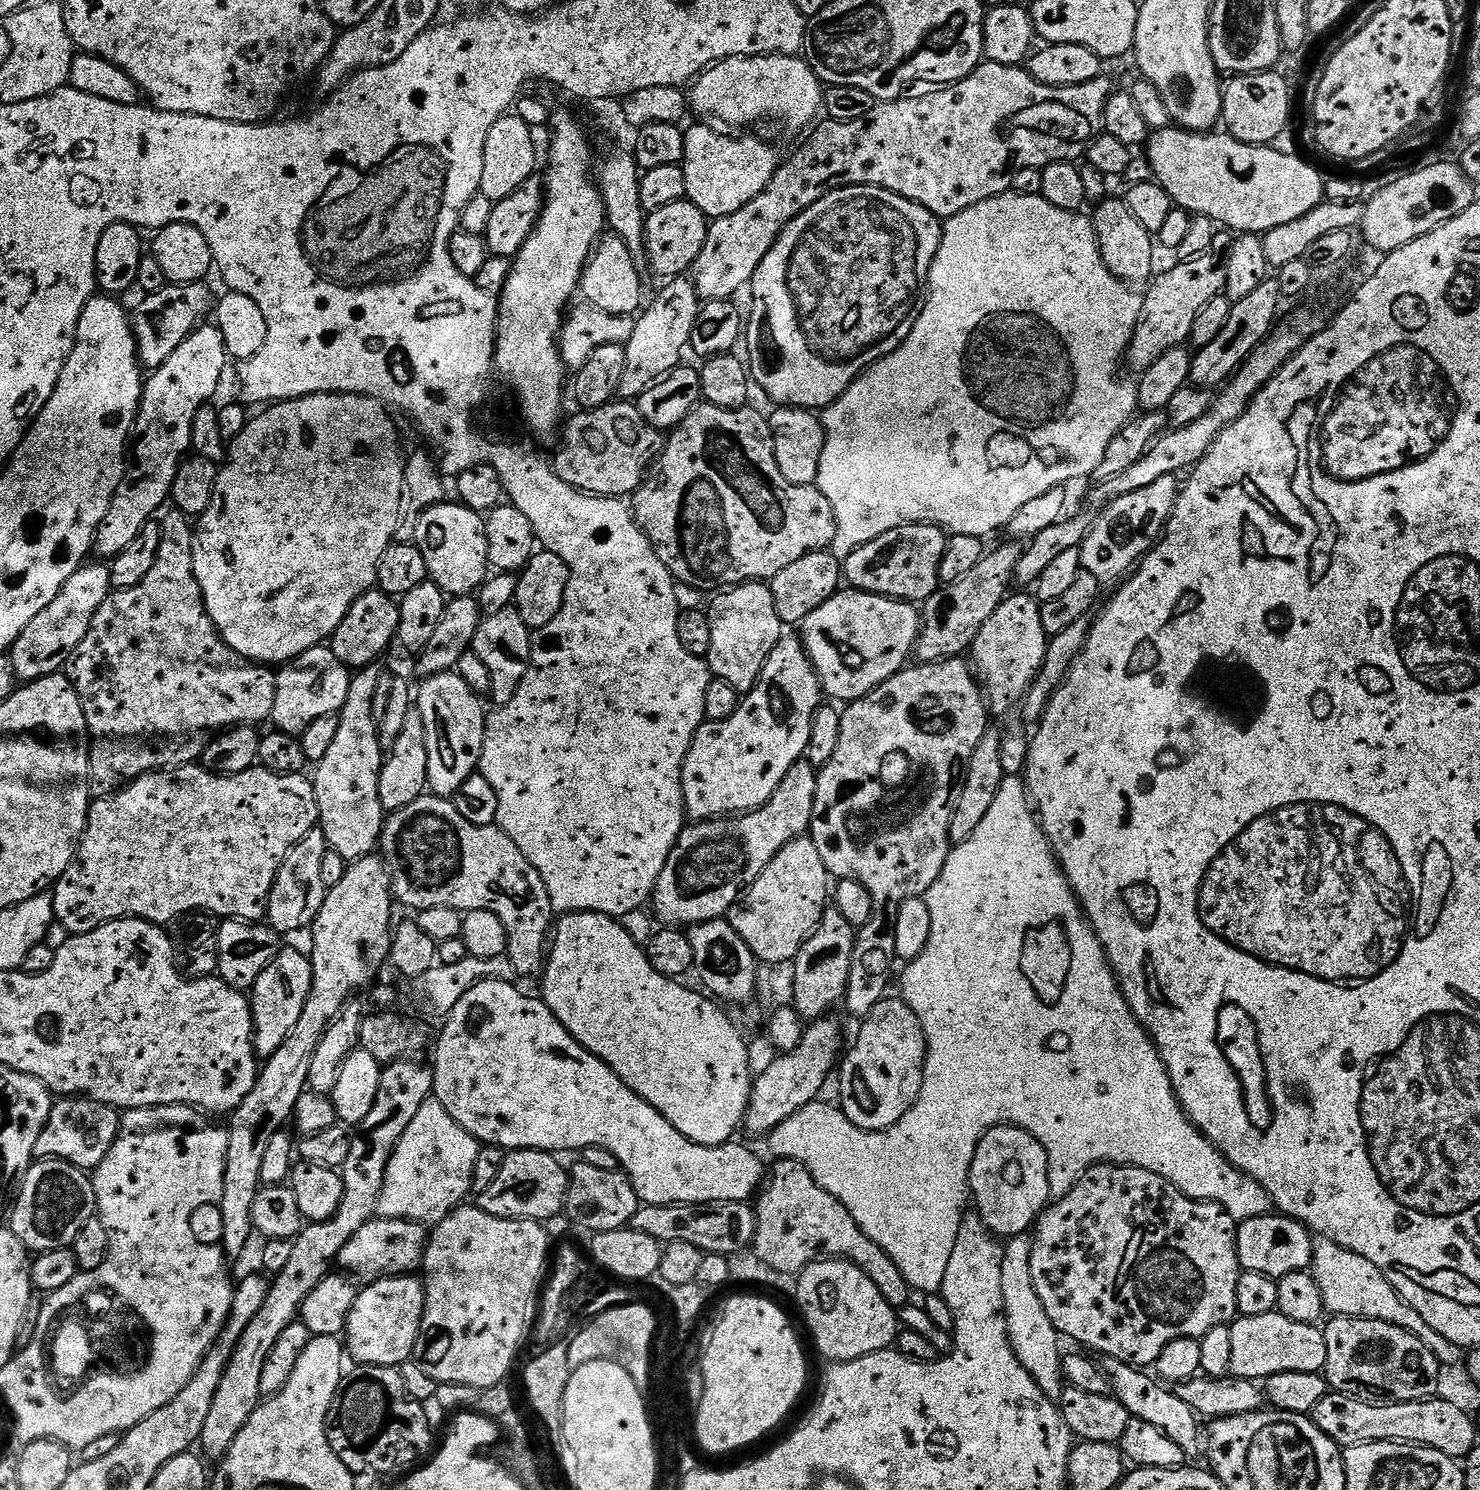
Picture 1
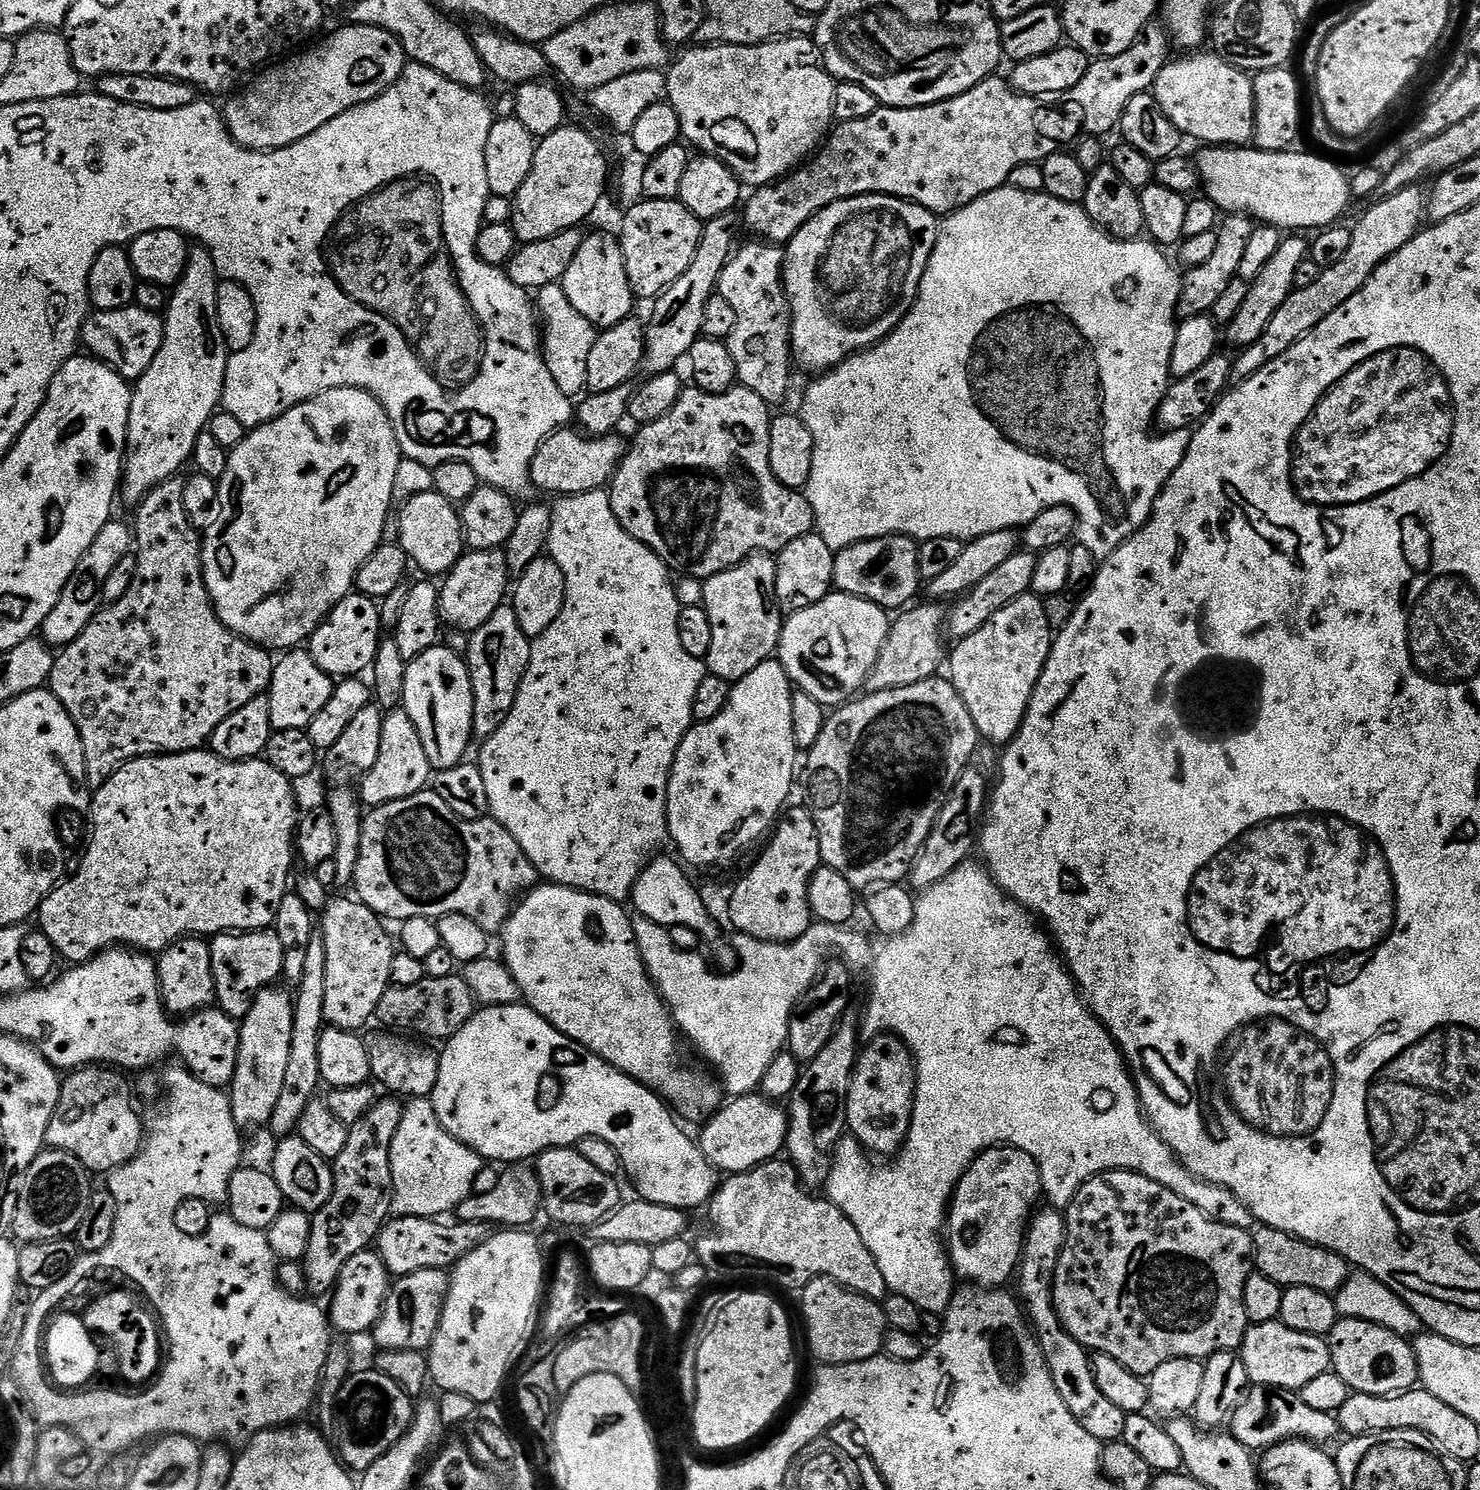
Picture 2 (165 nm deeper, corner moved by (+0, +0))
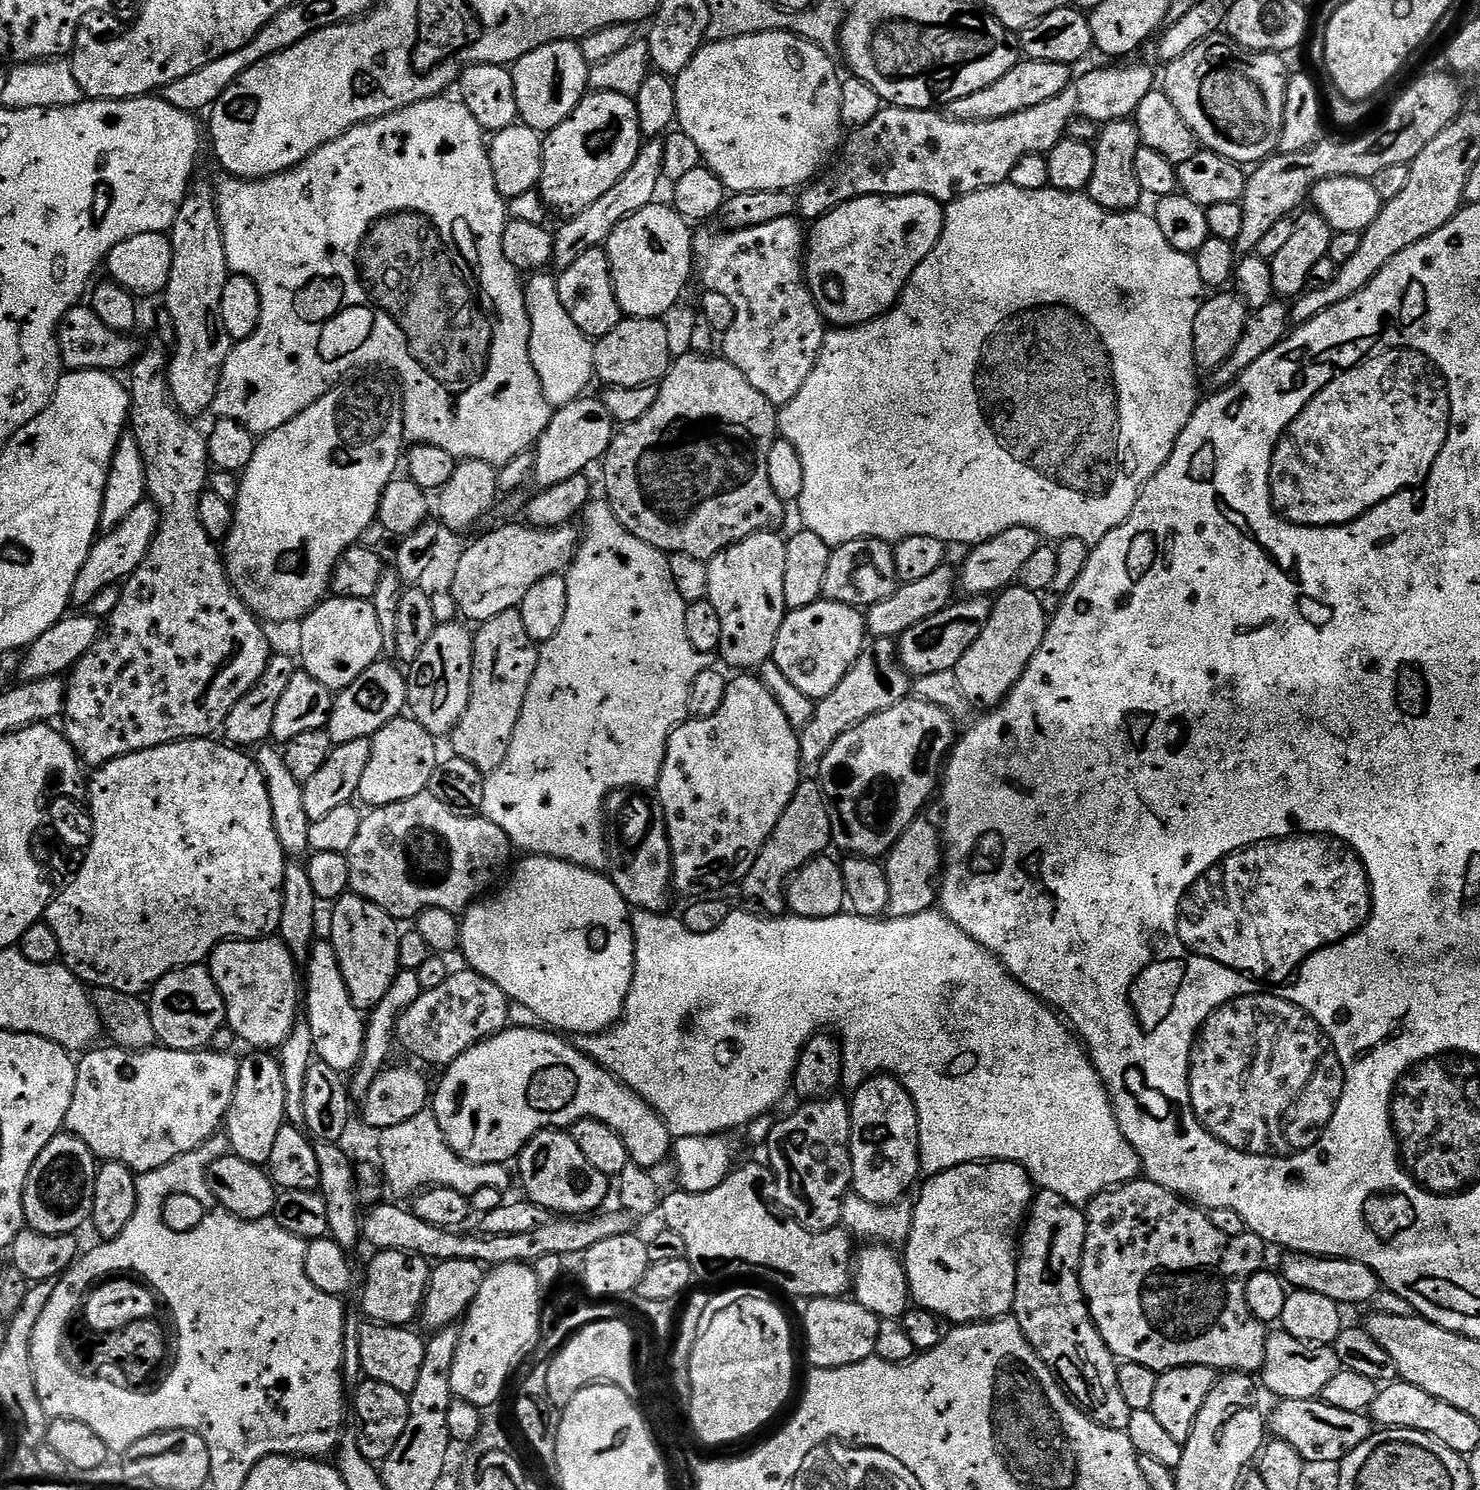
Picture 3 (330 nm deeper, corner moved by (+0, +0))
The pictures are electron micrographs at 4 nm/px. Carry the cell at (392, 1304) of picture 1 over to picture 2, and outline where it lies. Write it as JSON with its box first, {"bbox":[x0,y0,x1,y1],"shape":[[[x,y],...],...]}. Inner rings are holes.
{"bbox":[370,1268,449,1352],"shape":[[[443,1268],[418,1270],[414,1274],[399,1277],[389,1287],[382,1314],[370,1333],[371,1339],[376,1339],[377,1349],[419,1352],[428,1349],[434,1342],[434,1334],[442,1318],[449,1279],[449,1273]]]}

